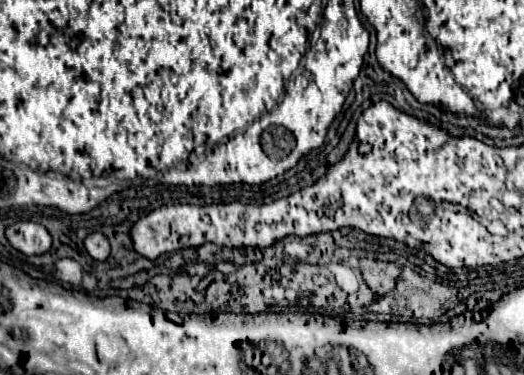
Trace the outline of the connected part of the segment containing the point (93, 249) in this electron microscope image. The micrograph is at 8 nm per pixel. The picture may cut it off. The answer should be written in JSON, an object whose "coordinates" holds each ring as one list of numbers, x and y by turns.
{"coordinates":[[93,232,85,238,85,249,96,261,105,261,111,252,109,240,101,232]]}

